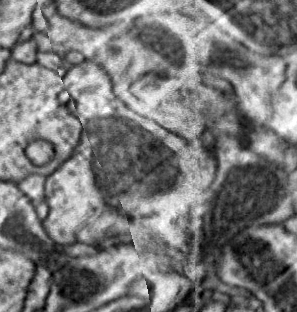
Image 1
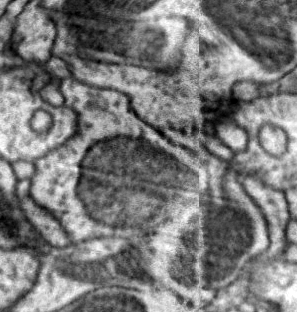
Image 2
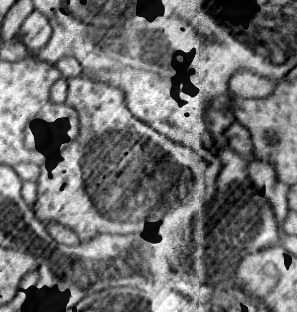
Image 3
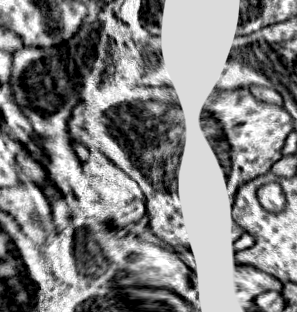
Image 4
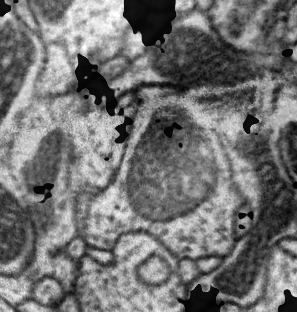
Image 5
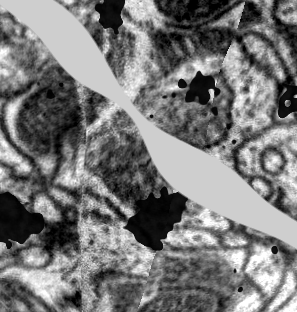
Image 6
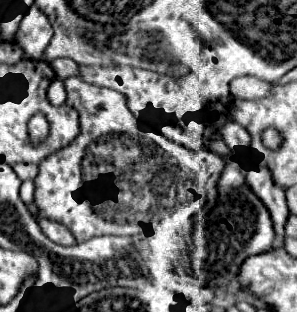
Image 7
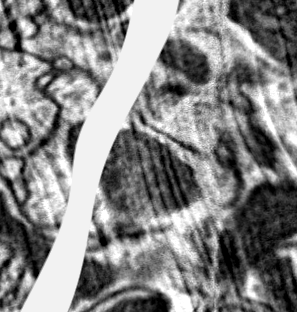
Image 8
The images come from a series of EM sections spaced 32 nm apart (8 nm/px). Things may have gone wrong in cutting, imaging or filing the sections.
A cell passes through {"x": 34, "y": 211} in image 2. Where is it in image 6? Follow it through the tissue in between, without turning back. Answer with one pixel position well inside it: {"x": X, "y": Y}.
{"x": 260, "y": 50}

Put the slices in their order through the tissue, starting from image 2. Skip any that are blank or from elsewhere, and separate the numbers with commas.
2, 6, 7, 3, 5, 4, 8, 1

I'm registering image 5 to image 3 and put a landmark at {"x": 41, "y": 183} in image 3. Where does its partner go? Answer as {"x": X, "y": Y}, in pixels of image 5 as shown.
{"x": 196, "y": 256}

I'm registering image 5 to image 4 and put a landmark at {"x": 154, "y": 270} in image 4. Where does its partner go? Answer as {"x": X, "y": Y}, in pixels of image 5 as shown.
{"x": 54, "y": 224}

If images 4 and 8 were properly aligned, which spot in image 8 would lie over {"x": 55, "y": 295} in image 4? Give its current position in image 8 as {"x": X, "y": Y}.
{"x": 207, "y": 14}

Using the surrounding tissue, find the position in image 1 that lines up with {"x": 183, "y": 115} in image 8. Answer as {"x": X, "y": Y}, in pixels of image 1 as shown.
{"x": 167, "y": 100}

